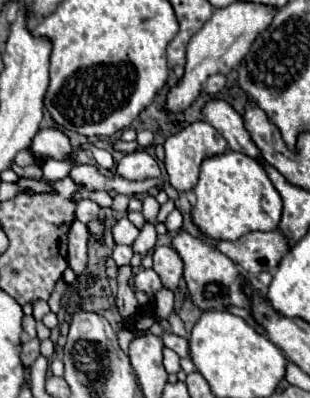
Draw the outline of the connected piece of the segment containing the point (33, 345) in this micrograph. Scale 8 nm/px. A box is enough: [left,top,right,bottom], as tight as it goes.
[21,339,40,366]

